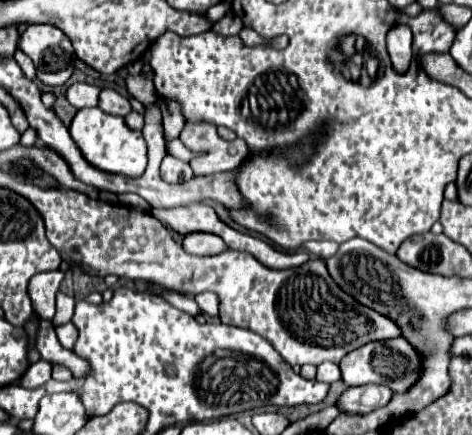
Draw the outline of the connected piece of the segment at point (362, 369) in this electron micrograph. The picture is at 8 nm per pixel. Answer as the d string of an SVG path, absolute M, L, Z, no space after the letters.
M405 339L373 341L345 355L339 367L341 367L341 375L347 387L379 383L379 385L387 385L395 393L407 393L407 389L415 385L417 377L421 377L421 353L417 353L417 349L409 345L409 341Z

